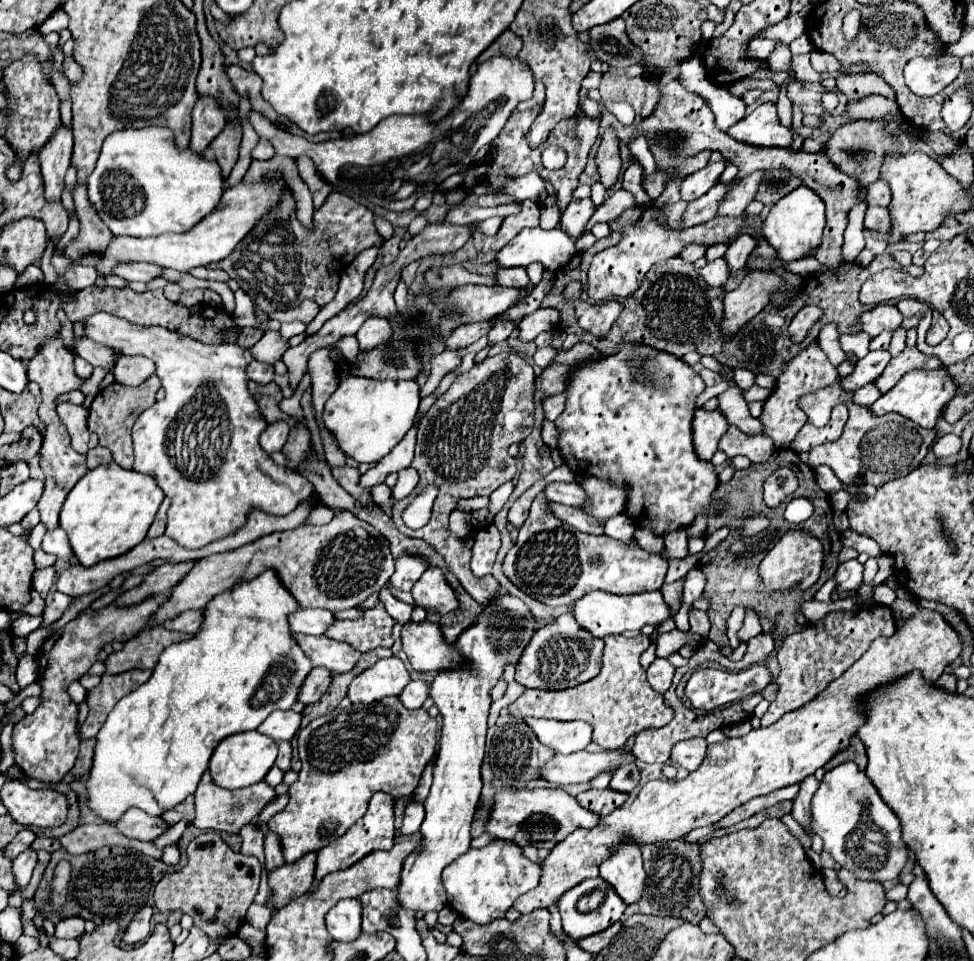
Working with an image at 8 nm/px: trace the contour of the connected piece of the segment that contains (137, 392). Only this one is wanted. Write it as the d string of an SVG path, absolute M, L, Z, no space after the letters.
M151 376L149 380L145 380L141 386L137 388L129 388L123 384L111 384L107 388L103 388L91 408L89 408L89 432L95 432L99 436L99 444L109 448L113 454L113 460L121 466L121 468L131 468L133 466L133 444L131 444L131 428L137 420L137 416L147 410L149 406L155 404L155 394L159 390L159 378Z

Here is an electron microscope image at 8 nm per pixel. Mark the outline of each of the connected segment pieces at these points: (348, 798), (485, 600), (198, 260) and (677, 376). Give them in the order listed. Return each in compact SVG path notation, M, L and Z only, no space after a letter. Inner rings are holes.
M397 696L377 700L373 704L351 704L349 708L333 710L327 716L311 720L299 730L299 758L303 768L299 780L289 788L289 804L281 814L275 814L267 828L281 840L283 858L287 864L297 862L307 852L317 852L343 836L367 810L369 798L375 792L385 792L395 800L413 796L427 762L437 752L437 722L427 710L407 710Z
M513 352L491 356L481 364L473 366L469 372L457 376L451 388L441 398L437 398L437 402L429 408L429 412L419 424L415 458L411 464L411 468L419 472L419 484L405 500L395 502L393 506L391 518L401 530L401 534L423 538L429 546L433 546L435 552L445 558L447 568L459 578L459 582L473 596L473 600L485 606L501 592L501 586L495 580L479 580L473 576L469 568L471 550L467 550L461 538L449 532L449 514L455 510L461 498L491 494L497 486L515 476L515 460L507 454L507 450L511 444L519 442L519 436L529 436L533 430L533 384L533 368ZM499 464L509 464L509 468L499 470ZM427 482L435 482L439 486L439 496L435 500L429 524L421 530L411 530L401 522L401 514L407 504L425 488Z
M265 180L257 184L235 184L225 186L219 206L205 216L197 226L193 226L185 234L161 234L149 238L131 238L119 236L113 238L105 250L99 250L101 262L95 266L99 276L113 274L113 268L121 262L151 262L161 268L173 268L177 272L189 272L195 266L207 266L211 262L219 262L233 252L233 248L259 224L261 216L265 216L271 208L275 208L281 200L283 186L269 186Z
M625 346L619 354L607 356L601 362L587 362L571 374L567 386L567 406L555 420L559 426L561 456L571 466L575 476L599 476L619 486L629 486L627 516L637 528L649 528L655 534L681 530L699 514L709 516L723 508L721 502L715 504L711 498L719 484L713 464L701 462L693 450L691 420L695 400L703 390L703 380L689 364L649 346Z

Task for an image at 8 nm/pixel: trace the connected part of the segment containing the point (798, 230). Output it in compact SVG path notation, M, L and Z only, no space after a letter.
M799 186L771 208L769 216L763 222L763 238L769 242L769 246L775 248L779 260L791 262L809 256L821 244L823 226L825 226L825 204L813 190L809 190L807 186Z

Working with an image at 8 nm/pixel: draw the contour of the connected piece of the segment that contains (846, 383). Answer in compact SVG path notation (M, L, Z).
M877 350L877 352L869 352L865 358L857 360L855 364L855 372L847 378L841 380L841 386L845 392L853 392L869 382L875 382L881 372L885 370L885 366L889 364L891 360L891 354L889 350Z

